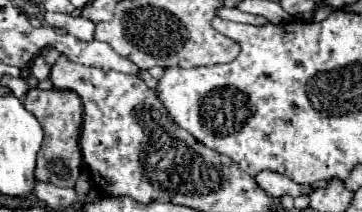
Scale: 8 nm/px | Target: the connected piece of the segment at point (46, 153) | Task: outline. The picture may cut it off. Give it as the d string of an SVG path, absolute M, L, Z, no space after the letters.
M31 88L25 94L23 100L25 108L31 110L37 120L41 122L45 130L43 146L37 152L37 168L35 168L35 178L55 184L55 186L67 186L73 188L77 178L79 178L79 166L83 162L81 150L79 150L79 128L81 128L81 98L75 92L69 90L39 90Z

